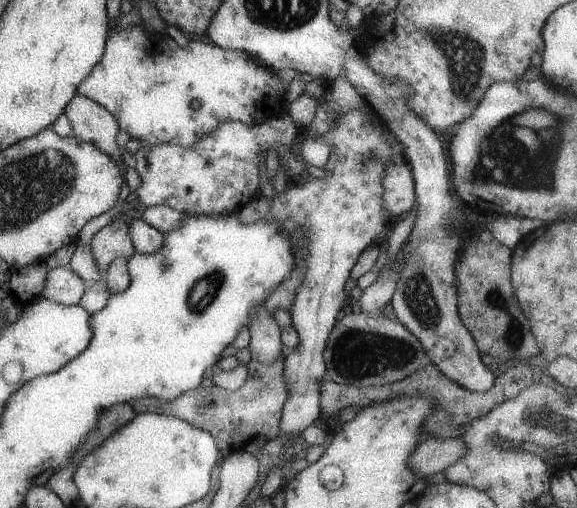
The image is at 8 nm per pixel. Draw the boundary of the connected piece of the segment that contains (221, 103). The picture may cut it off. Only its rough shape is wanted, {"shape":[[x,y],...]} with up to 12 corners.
{"shape":[[111,29],[76,93],[141,147],[257,126],[285,91],[248,52]]}

